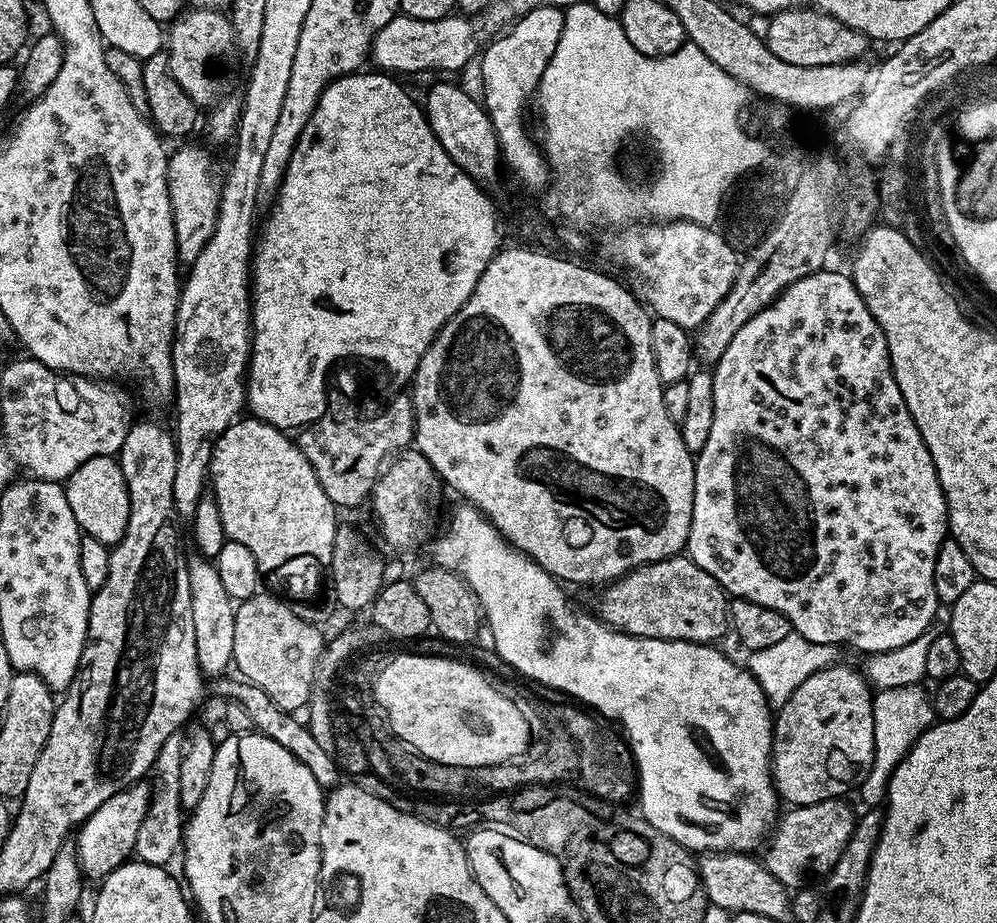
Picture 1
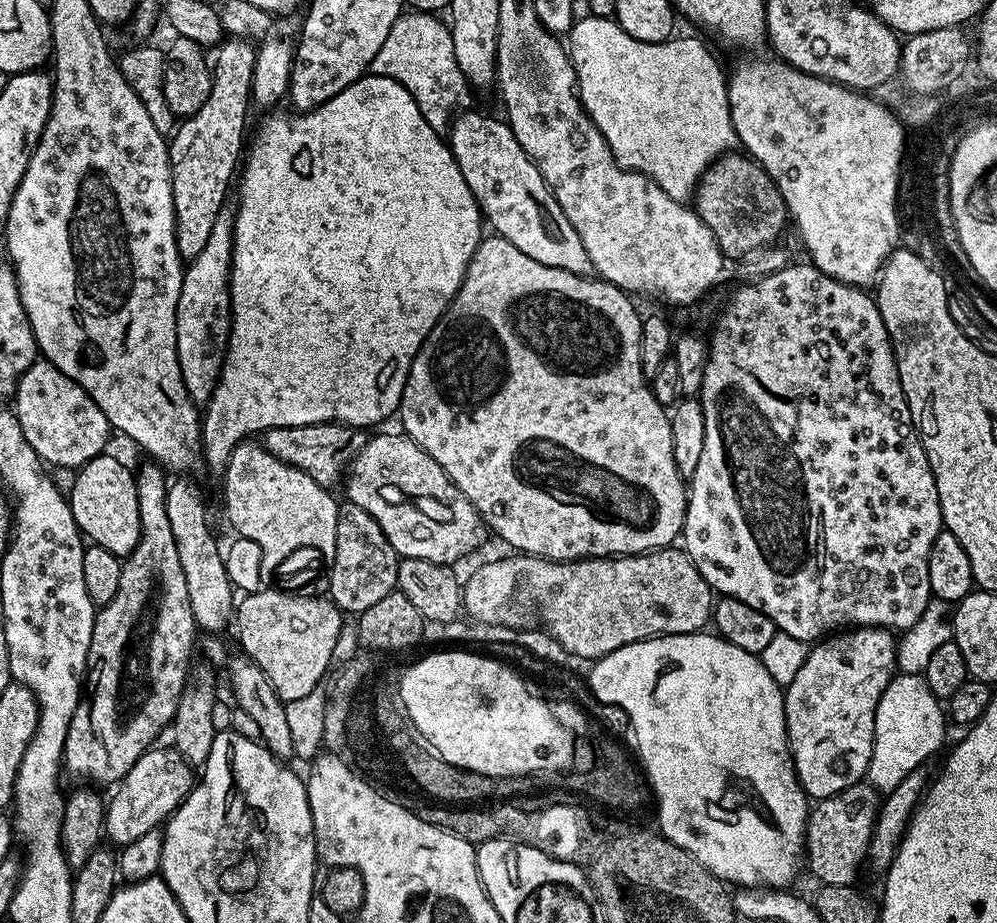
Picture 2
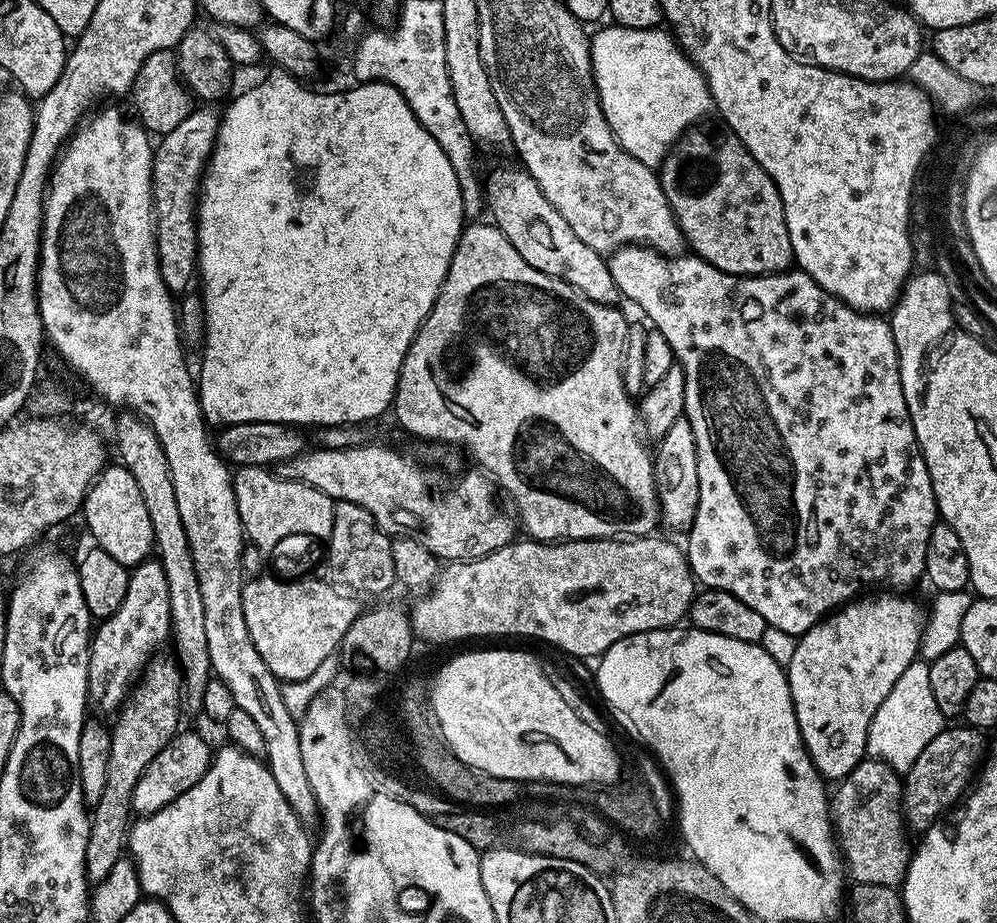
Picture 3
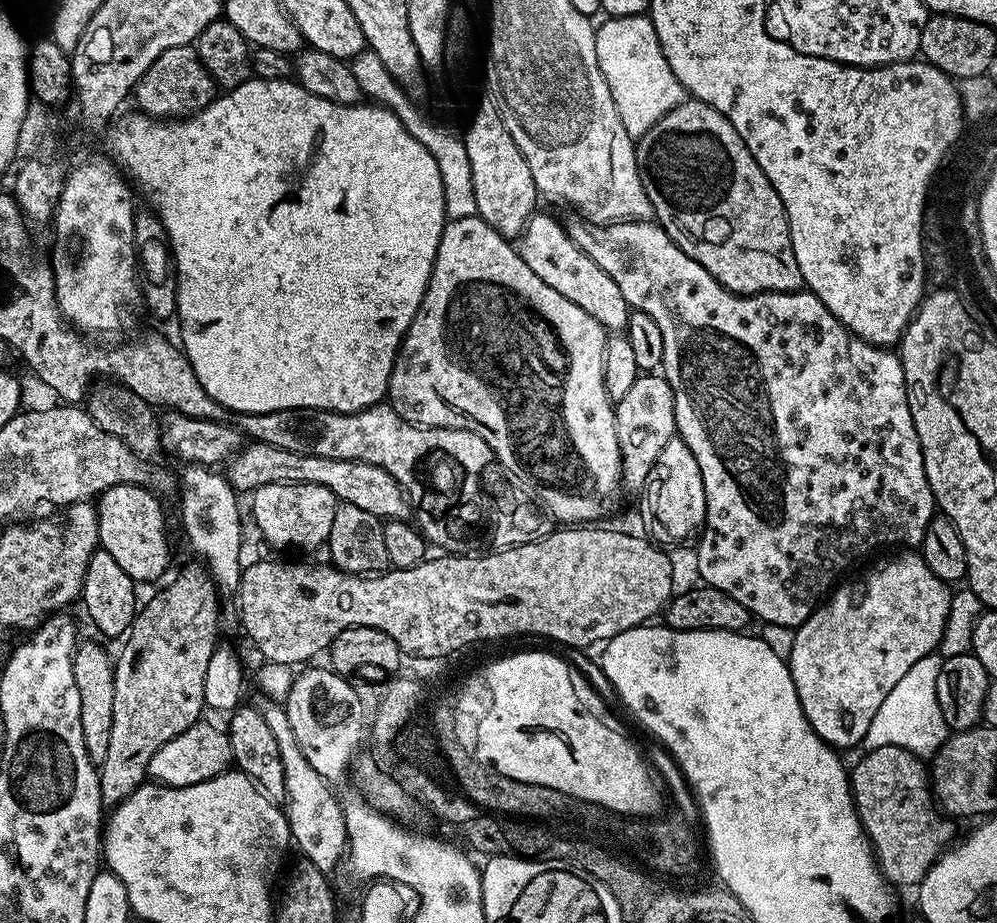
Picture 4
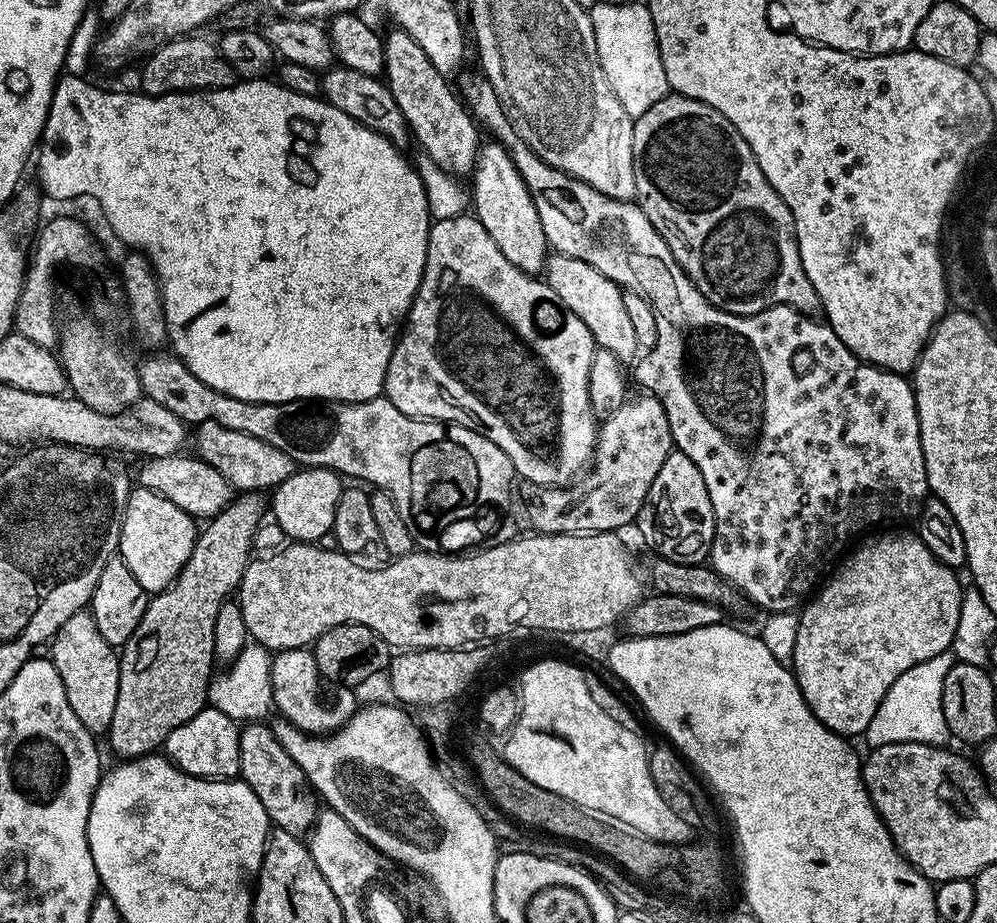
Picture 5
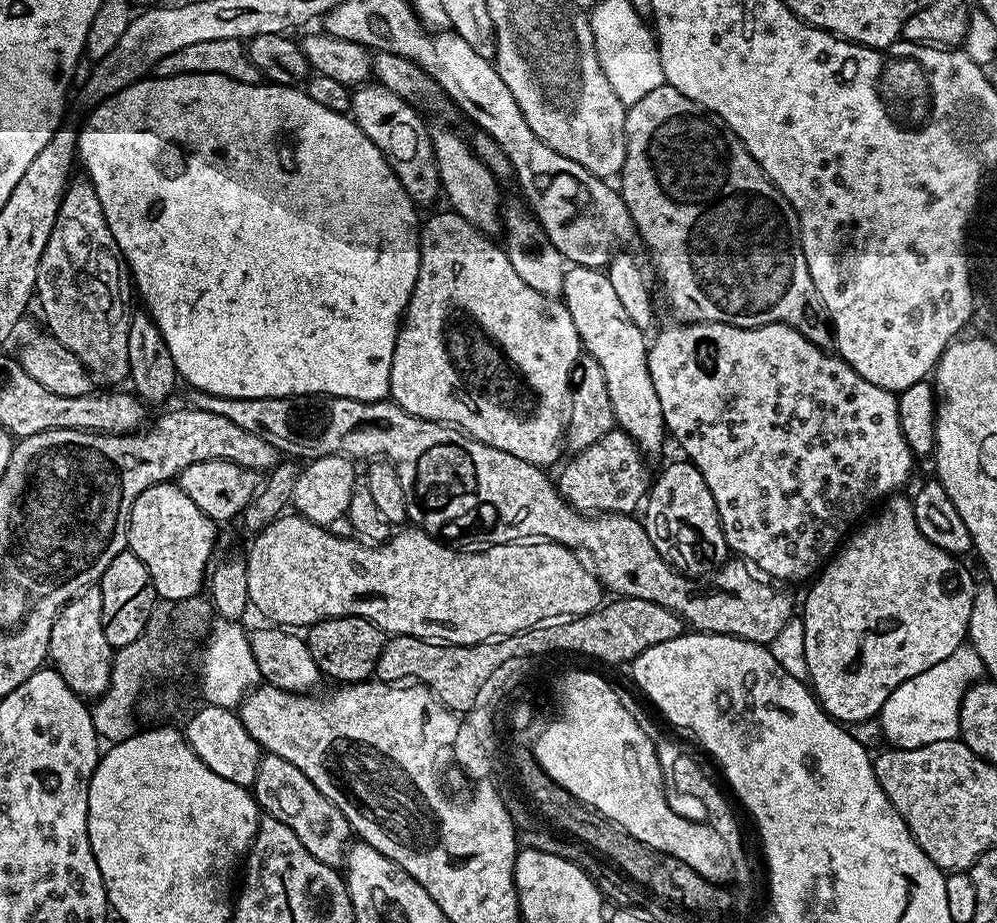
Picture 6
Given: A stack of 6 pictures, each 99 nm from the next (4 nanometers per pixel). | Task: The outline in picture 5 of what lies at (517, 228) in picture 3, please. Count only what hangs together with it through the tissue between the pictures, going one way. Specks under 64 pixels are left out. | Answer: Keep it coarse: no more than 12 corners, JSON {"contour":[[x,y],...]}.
{"contour":[[548,257],[546,282],[597,348],[637,355],[619,284],[578,258]]}

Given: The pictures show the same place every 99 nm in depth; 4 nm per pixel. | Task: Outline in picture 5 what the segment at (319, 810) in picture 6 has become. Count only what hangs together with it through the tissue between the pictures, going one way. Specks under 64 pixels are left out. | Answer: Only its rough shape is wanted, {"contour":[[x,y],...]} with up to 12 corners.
{"contour":[[267,723],[240,728],[239,779],[269,821],[301,838],[317,797]]}

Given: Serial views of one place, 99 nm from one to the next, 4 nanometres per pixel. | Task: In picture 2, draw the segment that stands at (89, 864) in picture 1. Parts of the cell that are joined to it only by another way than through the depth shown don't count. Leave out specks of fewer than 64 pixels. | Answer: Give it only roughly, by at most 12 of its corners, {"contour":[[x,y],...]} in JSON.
{"contour":[[175,747],[140,755],[107,801],[116,846],[157,831],[194,787]]}

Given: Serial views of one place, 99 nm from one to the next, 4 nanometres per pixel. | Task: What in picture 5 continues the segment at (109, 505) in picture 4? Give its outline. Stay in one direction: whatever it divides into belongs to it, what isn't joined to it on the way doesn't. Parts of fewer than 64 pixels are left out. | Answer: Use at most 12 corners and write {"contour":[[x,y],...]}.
{"contour":[[133,487],[120,559],[142,588],[168,588],[190,558],[197,521]]}

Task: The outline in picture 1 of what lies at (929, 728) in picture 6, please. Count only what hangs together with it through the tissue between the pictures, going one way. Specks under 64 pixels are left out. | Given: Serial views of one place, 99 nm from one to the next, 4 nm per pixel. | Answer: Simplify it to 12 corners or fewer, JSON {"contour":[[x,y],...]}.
{"contour":[[920,684],[872,701],[874,762],[858,789],[885,803],[888,780],[934,723]]}

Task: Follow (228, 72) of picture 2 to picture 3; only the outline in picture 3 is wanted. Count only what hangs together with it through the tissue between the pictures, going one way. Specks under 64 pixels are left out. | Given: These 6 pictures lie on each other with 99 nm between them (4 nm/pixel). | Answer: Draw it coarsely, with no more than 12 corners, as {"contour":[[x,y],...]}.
{"contour":[[193,107],[152,154],[158,266],[198,272],[198,193],[222,119]]}

